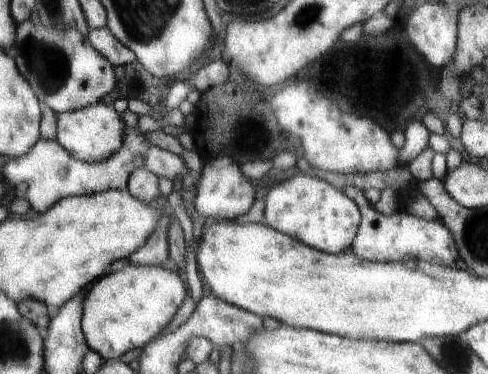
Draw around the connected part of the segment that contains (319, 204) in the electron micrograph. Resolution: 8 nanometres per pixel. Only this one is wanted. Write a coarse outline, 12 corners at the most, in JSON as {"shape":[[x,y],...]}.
{"shape":[[309,174],[277,183],[265,225],[328,254],[347,251],[356,202]]}

